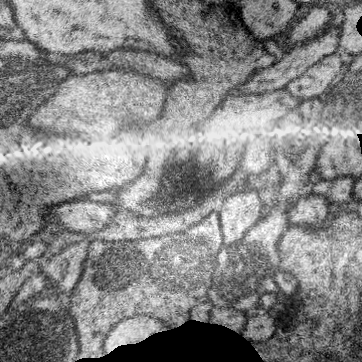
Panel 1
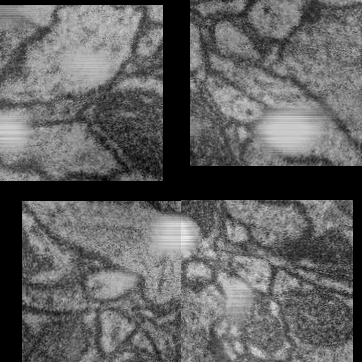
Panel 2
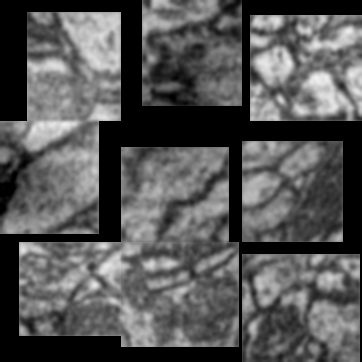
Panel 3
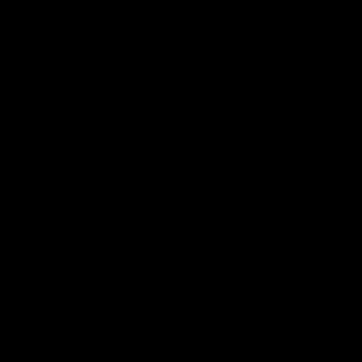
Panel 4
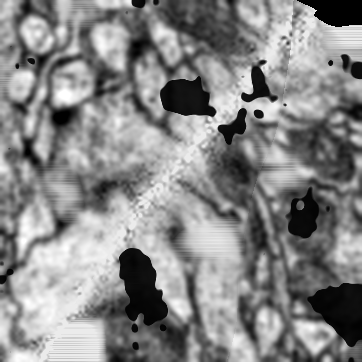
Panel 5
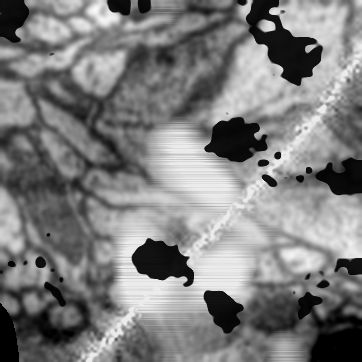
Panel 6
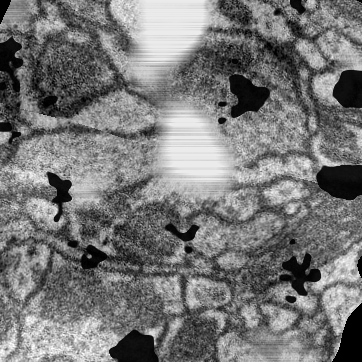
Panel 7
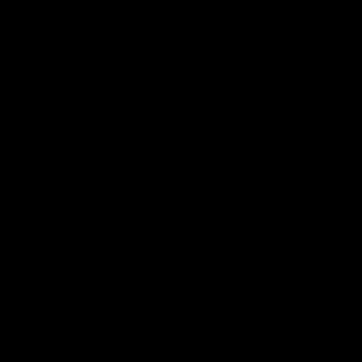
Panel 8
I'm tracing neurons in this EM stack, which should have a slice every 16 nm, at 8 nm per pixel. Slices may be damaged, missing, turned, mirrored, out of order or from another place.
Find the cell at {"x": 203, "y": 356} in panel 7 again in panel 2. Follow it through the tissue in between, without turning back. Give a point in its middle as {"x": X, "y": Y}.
{"x": 253, "y": 314}

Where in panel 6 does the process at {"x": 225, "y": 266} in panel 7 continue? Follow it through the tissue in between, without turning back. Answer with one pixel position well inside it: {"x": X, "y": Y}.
{"x": 104, "y": 252}

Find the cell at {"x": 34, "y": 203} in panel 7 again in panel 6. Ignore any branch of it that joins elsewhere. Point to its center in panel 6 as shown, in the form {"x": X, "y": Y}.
{"x": 304, "y": 261}

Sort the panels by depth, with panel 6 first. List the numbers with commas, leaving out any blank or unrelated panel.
6, 1, 2, 5, 3, 7

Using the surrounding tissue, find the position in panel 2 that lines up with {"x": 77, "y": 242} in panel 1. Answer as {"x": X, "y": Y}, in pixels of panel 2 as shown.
{"x": 109, "y": 309}

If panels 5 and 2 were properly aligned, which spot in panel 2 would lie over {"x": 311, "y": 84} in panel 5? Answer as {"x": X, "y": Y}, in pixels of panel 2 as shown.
{"x": 191, "y": 306}

